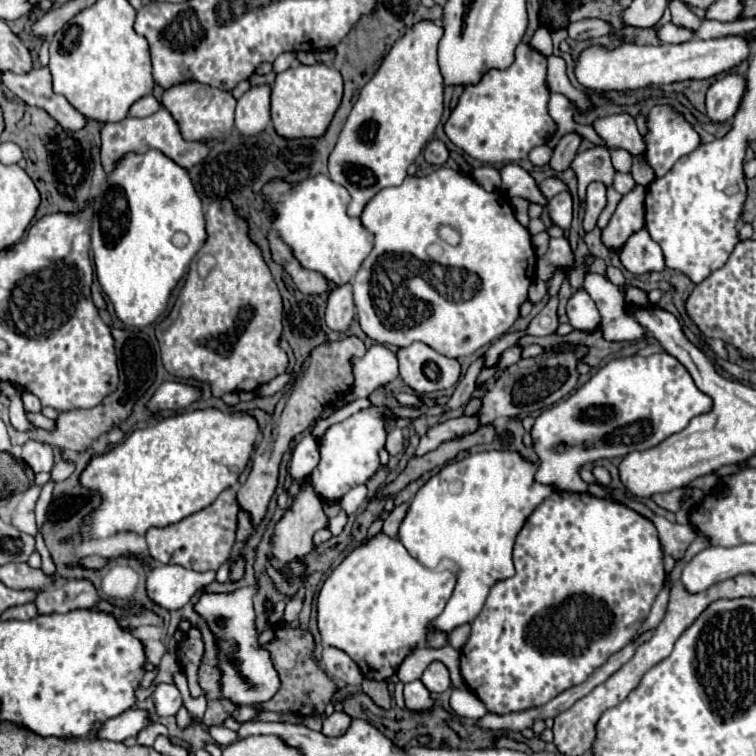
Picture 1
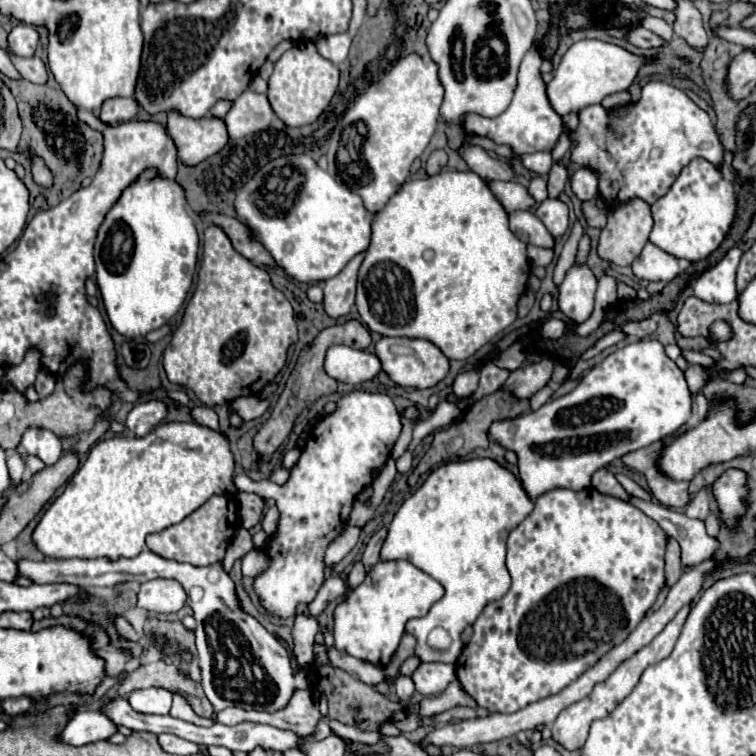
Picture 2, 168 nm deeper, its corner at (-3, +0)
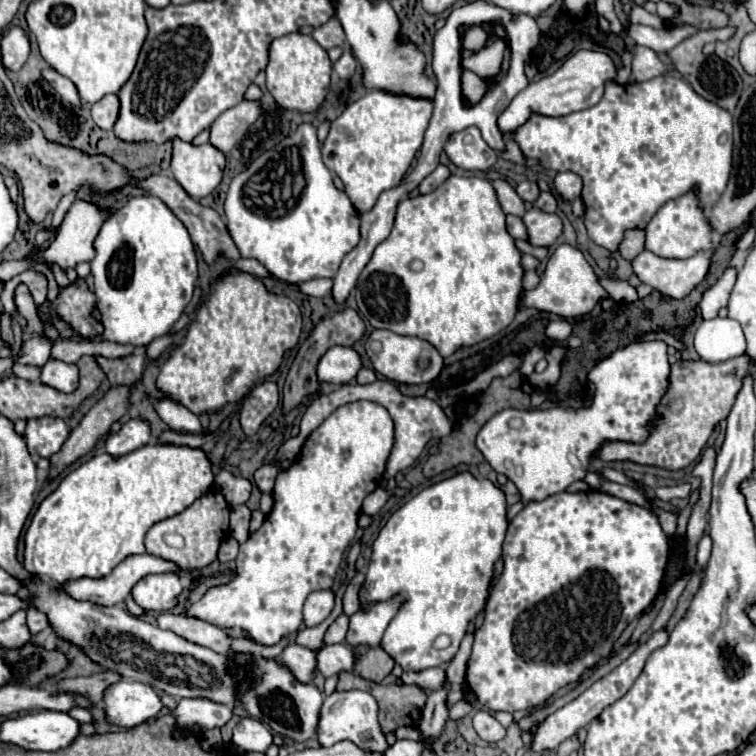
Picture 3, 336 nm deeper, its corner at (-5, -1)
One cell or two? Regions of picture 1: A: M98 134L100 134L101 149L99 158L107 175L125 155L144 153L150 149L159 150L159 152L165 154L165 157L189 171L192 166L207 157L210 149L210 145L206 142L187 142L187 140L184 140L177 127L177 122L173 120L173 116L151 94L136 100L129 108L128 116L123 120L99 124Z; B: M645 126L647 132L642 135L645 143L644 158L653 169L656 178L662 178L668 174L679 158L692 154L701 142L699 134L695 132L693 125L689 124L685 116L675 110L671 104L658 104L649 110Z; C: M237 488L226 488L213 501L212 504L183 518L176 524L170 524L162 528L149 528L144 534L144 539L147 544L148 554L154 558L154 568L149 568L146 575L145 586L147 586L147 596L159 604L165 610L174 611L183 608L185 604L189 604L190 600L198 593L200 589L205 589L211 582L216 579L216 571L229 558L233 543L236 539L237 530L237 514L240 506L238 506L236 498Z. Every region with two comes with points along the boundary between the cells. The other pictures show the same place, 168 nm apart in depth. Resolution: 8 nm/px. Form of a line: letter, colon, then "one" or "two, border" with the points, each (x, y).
A: two, border (161, 107), (142, 117), (128, 115)
B: one
C: two, border (155, 564), (171, 563), (197, 571), (215, 571)

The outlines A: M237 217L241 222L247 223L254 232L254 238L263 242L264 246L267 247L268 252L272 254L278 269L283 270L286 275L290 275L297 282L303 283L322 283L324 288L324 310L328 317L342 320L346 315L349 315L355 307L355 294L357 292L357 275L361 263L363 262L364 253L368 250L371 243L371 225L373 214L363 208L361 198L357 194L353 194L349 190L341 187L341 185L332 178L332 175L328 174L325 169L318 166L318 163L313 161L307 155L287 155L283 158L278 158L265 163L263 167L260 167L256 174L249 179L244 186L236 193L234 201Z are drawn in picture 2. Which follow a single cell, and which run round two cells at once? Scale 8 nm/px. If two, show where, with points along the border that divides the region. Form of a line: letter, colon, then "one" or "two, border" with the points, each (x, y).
A: two, border (363, 253), (357, 253), (336, 274), (330, 275), (322, 283)

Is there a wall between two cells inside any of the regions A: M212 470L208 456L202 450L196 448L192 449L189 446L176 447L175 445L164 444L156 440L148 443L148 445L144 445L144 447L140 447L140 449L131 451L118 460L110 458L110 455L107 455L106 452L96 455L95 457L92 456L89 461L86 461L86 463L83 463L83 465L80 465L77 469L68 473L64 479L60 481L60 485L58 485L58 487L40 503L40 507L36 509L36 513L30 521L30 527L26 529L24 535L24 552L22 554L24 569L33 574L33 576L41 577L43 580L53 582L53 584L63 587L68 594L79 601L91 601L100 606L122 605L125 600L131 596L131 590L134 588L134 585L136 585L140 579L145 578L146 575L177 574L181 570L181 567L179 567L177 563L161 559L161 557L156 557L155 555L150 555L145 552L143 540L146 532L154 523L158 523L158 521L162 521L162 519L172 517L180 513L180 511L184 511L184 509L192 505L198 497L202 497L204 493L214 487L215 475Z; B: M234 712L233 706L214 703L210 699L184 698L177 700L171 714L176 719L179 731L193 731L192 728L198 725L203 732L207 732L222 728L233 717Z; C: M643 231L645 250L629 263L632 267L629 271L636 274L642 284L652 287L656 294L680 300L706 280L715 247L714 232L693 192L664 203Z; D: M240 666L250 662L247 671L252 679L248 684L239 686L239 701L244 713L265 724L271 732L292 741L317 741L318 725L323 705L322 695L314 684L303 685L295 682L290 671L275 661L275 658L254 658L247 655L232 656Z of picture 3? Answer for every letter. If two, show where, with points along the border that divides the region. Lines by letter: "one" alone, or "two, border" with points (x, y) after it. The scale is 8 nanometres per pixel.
A: two, border (145, 552), (127, 555), (102, 578), (77, 578), (74, 581), (67, 581), (62, 586)
B: one
C: two, border (712, 249), (700, 250), (684, 258), (664, 258), (647, 249), (645, 250)
D: one

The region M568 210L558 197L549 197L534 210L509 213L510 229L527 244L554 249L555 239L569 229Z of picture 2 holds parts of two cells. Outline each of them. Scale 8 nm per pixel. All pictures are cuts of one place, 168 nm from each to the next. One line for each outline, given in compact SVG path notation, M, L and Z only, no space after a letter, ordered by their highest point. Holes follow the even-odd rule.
M548 198L534 208L535 215L540 219L548 232L559 239L569 229L568 206L557 198Z
M520 210L509 213L509 225L512 232L525 243L554 249L554 236L537 218L534 210Z

